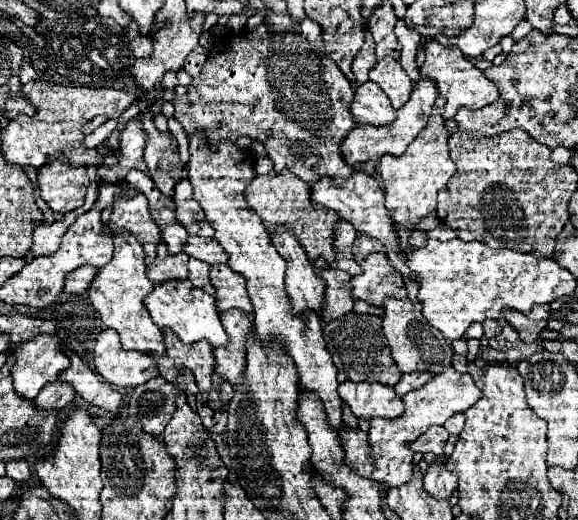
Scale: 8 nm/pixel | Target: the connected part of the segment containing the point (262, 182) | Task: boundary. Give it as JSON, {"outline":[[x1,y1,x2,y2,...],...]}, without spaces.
{"outline":[[284,169,284,173,266,173,254,177,254,181,246,187,246,201,248,207,252,207,264,221,266,229,272,229,276,225,288,225,300,243,304,245,306,255,310,261,322,257,328,263,334,261,334,227,336,221,340,221,338,213,328,207,318,207,310,199,310,185,306,181,300,181,290,169]]}

